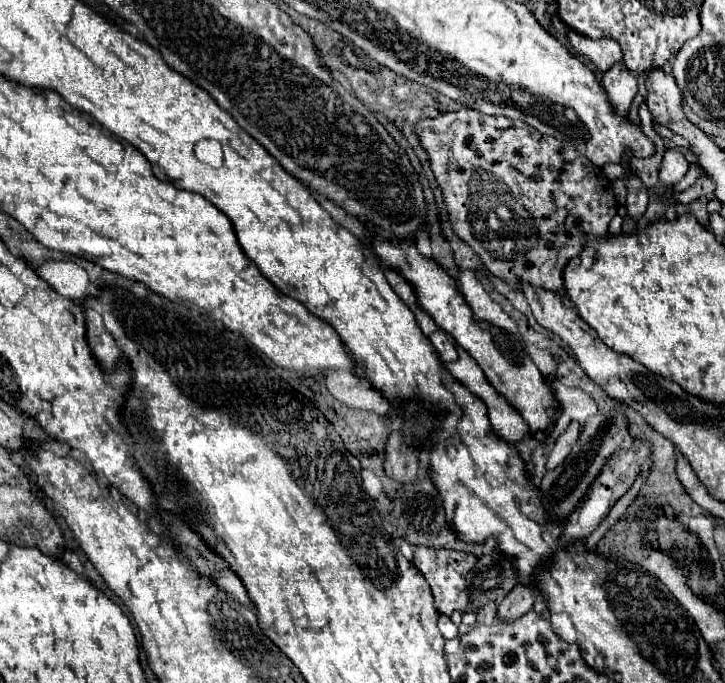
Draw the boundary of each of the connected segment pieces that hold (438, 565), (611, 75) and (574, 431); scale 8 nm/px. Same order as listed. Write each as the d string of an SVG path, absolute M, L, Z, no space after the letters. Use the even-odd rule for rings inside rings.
M417 548L415 550L415 566L421 570L421 574L427 578L433 598L435 598L435 608L441 614L451 616L455 610L465 610L469 604L469 594L465 592L465 576L469 568L473 568L475 558L465 552L449 552L449 550L433 550L433 548Z
M617 62L613 64L605 74L603 74L603 80L601 80L605 92L609 94L611 98L611 104L613 108L619 112L619 114L627 114L629 112L629 106L637 94L637 80L635 76L625 68L623 62Z
M577 421L570 422L566 430L556 439L554 448L548 455L547 470L555 469L565 460L578 441L580 432L581 425Z

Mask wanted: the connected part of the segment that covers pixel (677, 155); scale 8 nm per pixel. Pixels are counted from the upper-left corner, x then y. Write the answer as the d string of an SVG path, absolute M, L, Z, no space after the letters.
M665 150L661 170L659 170L659 182L665 186L677 184L689 170L689 162L679 150Z

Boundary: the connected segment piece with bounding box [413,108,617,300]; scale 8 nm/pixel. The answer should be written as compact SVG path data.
M471 108L423 118L413 126L413 132L429 156L453 232L477 252L485 268L501 278L511 290L519 290L521 282L529 282L535 288L557 292L567 300L563 268L573 256L583 252L587 240L605 236L611 218L617 214L613 184L603 170L573 152L567 144L561 144L561 140L541 136L541 132L529 128L529 124L521 120L485 116Z

